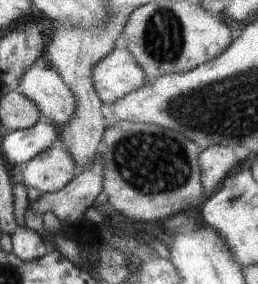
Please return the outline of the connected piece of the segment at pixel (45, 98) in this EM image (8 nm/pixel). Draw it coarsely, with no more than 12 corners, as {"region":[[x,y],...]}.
{"region":[[33,64],[16,91],[55,126],[73,119],[75,100],[51,66]]}

